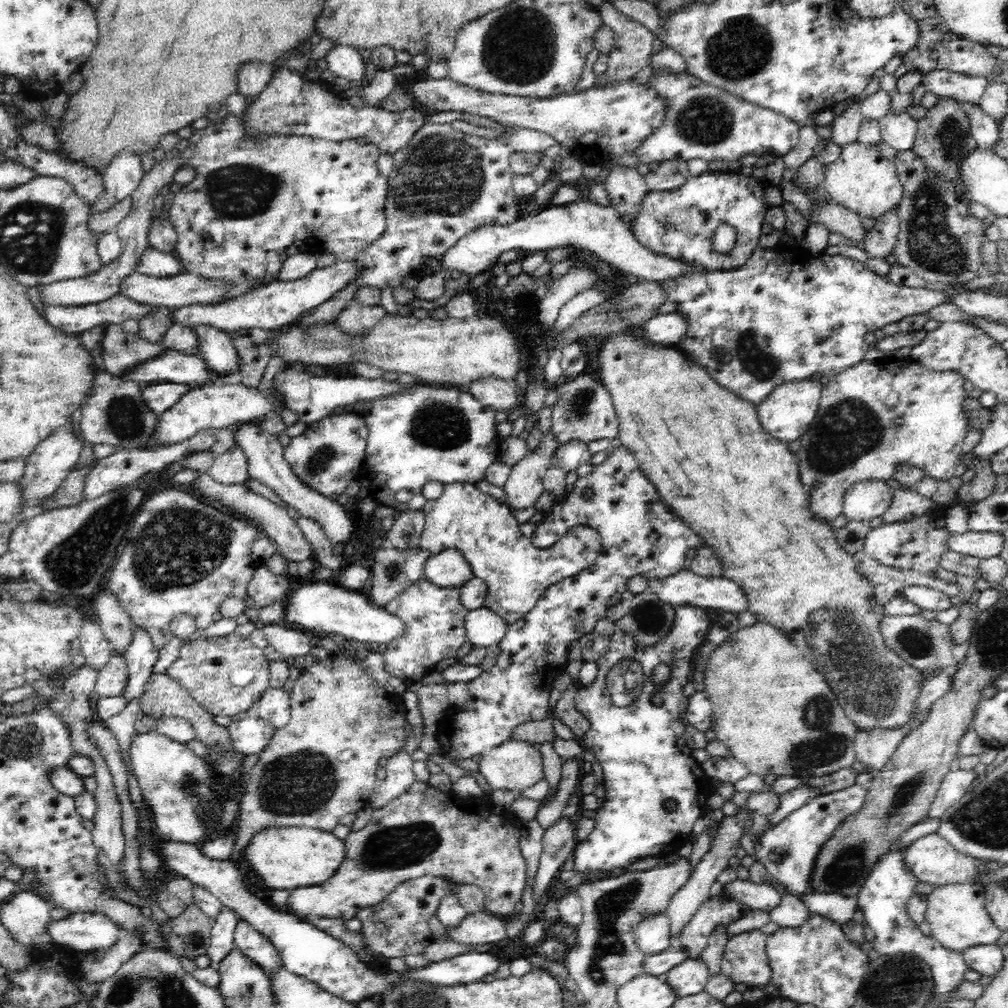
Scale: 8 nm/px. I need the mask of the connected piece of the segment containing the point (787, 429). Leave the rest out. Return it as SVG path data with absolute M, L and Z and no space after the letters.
M812 379L778 384L760 404L756 405L757 418L761 426L770 436L788 444L799 440L811 428L810 424L816 418L822 389L822 383Z

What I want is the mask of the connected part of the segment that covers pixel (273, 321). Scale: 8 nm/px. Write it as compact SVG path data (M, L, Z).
M338 261L329 267L316 267L310 274L306 274L298 280L280 281L272 280L267 285L260 285L255 290L239 296L230 303L209 303L207 306L191 305L172 309L173 324L182 326L213 326L224 332L240 330L240 328L262 328L270 330L279 326L288 325L291 322L298 322L299 319L314 310L316 306L324 304L334 296L340 288L344 288L349 281L357 275L357 264L353 261Z

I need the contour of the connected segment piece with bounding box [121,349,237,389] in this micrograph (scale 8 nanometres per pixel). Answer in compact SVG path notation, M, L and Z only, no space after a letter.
M168 349L160 356L143 362L137 369L127 372L121 377L124 380L136 381L142 385L158 380L175 381L188 385L191 389L214 383L237 381L237 377L230 379L226 376L223 378L223 376L211 372L202 356L189 355L174 349Z

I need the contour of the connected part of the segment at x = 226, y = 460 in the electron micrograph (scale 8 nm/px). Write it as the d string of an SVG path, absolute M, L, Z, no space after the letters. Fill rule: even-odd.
M235 442L235 446L215 458L214 464L206 472L220 484L243 483L249 477L249 464L240 444Z

